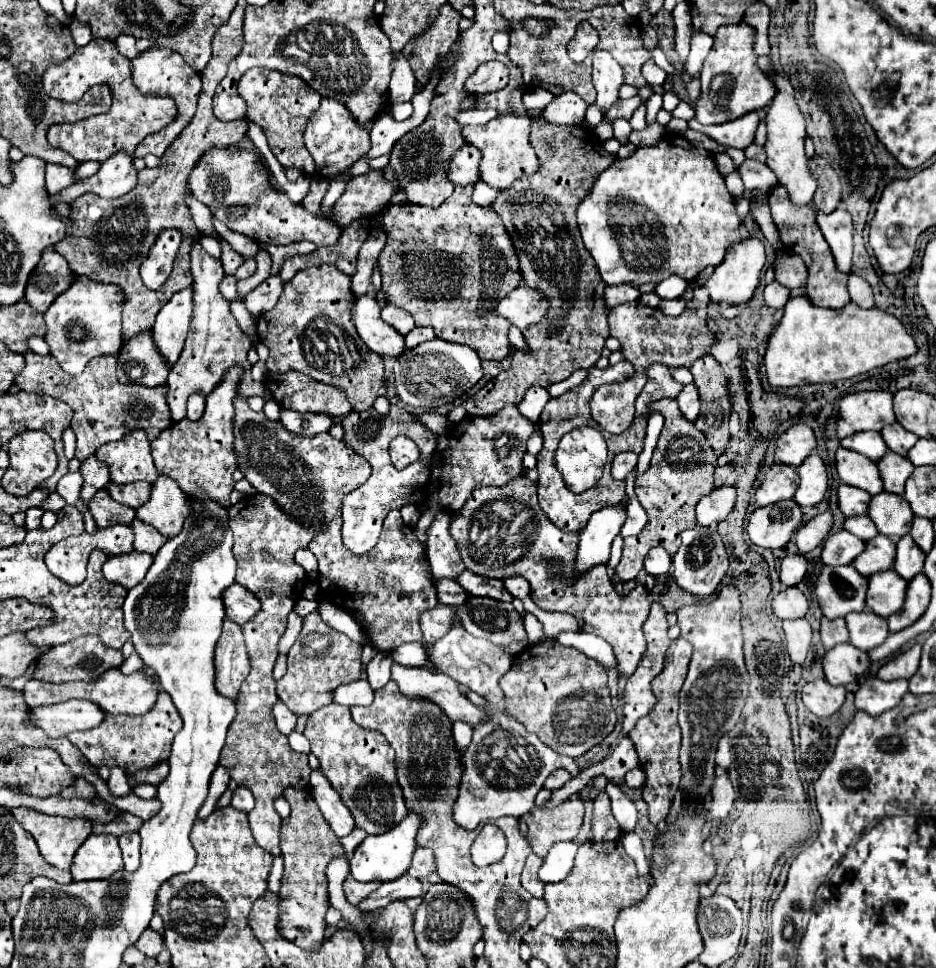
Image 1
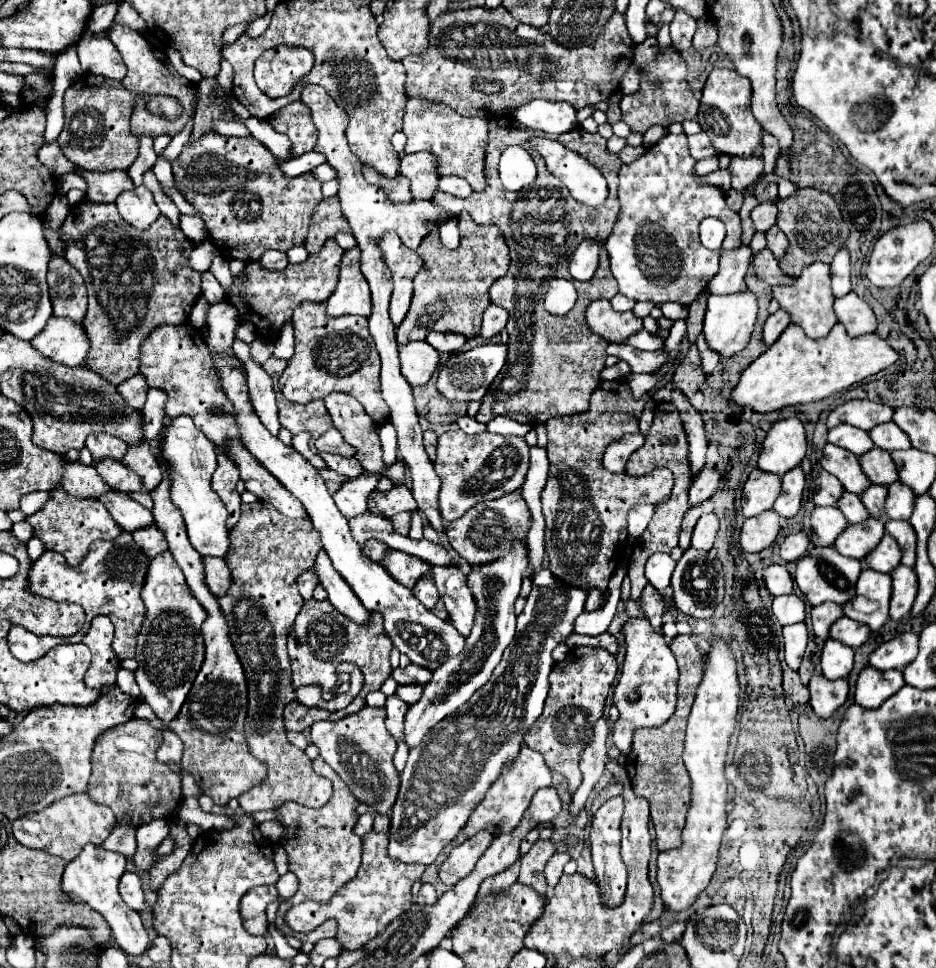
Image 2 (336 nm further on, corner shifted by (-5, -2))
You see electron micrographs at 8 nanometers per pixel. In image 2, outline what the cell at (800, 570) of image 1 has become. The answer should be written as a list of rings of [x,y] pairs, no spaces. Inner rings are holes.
[[[772,564],[764,570],[764,582],[772,596],[790,594],[794,590],[794,582],[792,582],[786,566],[780,566],[780,564]]]

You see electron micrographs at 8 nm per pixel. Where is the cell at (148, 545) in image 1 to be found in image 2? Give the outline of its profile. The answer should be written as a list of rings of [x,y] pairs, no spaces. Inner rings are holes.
[[[116,490],[108,492],[106,496],[100,496],[98,498],[112,514],[112,518],[120,524],[122,530],[126,532],[134,532],[134,530],[140,530],[140,528],[146,528],[150,526],[154,520],[152,520],[152,512],[142,508],[138,502],[130,500],[128,494],[120,494]]]

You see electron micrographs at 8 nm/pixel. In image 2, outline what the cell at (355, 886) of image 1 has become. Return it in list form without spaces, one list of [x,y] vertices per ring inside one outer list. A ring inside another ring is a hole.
[[[368,832],[362,836],[362,864],[354,880],[344,884],[336,896],[328,903],[302,902],[292,906],[286,914],[286,922],[296,932],[310,932],[324,920],[336,918],[338,922],[338,940],[346,950],[362,948],[368,940],[372,940],[382,928],[386,928],[388,920],[398,918],[406,908],[412,906],[410,888],[416,880],[420,880],[426,866],[422,864],[402,864],[398,860],[390,860],[386,856],[386,832]]]

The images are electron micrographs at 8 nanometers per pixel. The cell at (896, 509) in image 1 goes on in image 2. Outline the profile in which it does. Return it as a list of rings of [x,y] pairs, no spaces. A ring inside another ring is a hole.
[[[872,484],[866,492],[860,494],[862,504],[870,512],[870,516],[876,518],[876,520],[882,520],[884,514],[886,514],[886,510],[884,510],[886,496],[888,496],[888,488],[886,486],[876,486],[876,484]]]

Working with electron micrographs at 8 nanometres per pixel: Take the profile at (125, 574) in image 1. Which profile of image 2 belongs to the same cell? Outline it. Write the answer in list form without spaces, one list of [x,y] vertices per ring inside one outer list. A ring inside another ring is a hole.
[[[154,524],[148,526],[148,528],[142,528],[138,532],[134,532],[132,538],[134,538],[136,546],[142,550],[142,554],[146,558],[154,558],[156,554],[168,550],[166,540],[162,540],[162,532],[158,532],[158,528],[154,528]]]

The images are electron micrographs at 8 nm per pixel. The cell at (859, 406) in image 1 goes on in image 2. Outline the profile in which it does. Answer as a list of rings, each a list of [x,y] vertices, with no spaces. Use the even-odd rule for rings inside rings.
[[[848,400],[830,412],[826,424],[828,428],[850,424],[862,430],[872,430],[878,424],[890,422],[892,414],[894,414],[894,408],[886,404],[878,404],[872,400]]]

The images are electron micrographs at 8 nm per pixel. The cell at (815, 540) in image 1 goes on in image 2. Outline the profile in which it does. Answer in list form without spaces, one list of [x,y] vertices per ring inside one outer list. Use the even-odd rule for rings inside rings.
[[[804,532],[786,536],[784,542],[780,544],[780,556],[782,556],[782,560],[786,560],[786,562],[800,560],[808,552],[808,544],[810,544],[810,538]]]

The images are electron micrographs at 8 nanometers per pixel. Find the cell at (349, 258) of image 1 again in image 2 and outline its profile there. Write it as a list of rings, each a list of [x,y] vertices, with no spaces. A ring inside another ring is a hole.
[[[330,238],[324,248],[316,256],[308,256],[302,264],[288,264],[284,270],[278,272],[266,272],[258,270],[258,264],[250,262],[240,276],[234,278],[234,286],[228,294],[228,300],[232,306],[238,308],[238,314],[243,322],[256,324],[258,332],[266,338],[276,338],[282,324],[292,316],[294,308],[304,302],[322,302],[330,298],[330,292],[334,292],[338,284],[338,272],[342,262],[344,250],[338,246],[334,238]]]

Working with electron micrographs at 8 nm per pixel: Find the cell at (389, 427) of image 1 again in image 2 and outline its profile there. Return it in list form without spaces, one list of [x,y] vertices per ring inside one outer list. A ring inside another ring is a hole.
[[[330,394],[324,398],[326,402],[326,408],[332,416],[332,422],[334,422],[334,428],[344,436],[344,440],[348,444],[352,444],[356,448],[356,454],[354,458],[362,464],[364,470],[368,472],[380,472],[382,476],[388,476],[396,486],[398,484],[404,484],[404,474],[406,474],[406,466],[404,462],[396,460],[392,466],[386,466],[384,460],[382,460],[382,444],[380,444],[380,438],[374,430],[374,420],[370,420],[370,416],[366,416],[366,410],[362,408],[362,404],[358,400],[354,400],[352,396],[346,396],[346,394]]]

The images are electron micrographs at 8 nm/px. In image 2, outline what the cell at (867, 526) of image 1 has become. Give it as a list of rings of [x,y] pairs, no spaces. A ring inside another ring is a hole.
[[[844,492],[842,494],[842,498],[838,500],[838,508],[842,510],[842,514],[846,516],[846,520],[850,524],[860,524],[860,522],[864,522],[864,520],[870,518],[870,514],[866,512],[860,496],[850,494],[850,492]]]

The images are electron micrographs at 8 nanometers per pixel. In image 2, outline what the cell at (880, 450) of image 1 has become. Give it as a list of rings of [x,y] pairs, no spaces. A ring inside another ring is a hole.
[[[842,424],[828,432],[828,442],[836,444],[840,448],[846,448],[848,452],[862,456],[862,452],[868,452],[874,448],[874,442],[870,440],[870,434],[866,430],[858,430],[850,424]]]

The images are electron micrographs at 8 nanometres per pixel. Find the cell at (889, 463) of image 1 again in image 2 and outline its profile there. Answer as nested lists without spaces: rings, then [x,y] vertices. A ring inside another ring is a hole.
[[[872,448],[870,452],[862,454],[860,466],[872,484],[890,486],[898,480],[898,468],[894,466],[892,456],[882,448]]]

